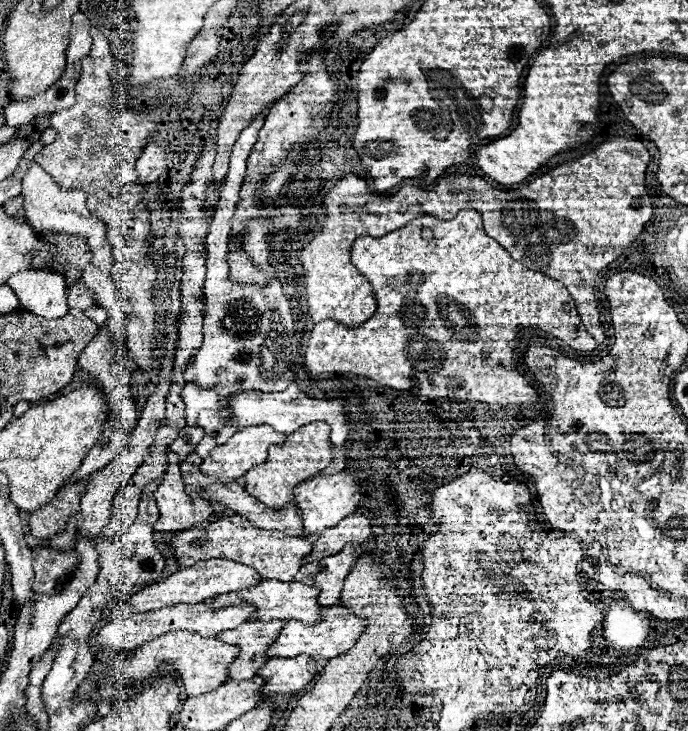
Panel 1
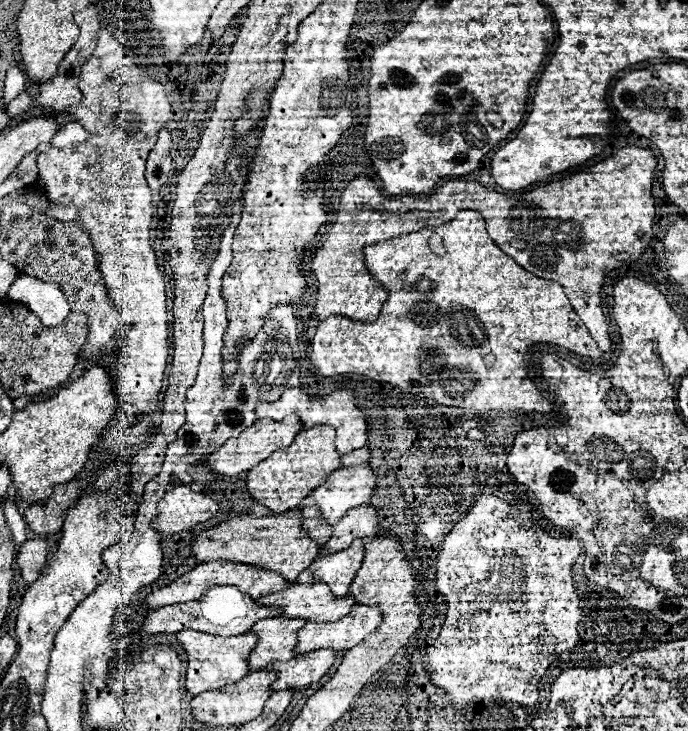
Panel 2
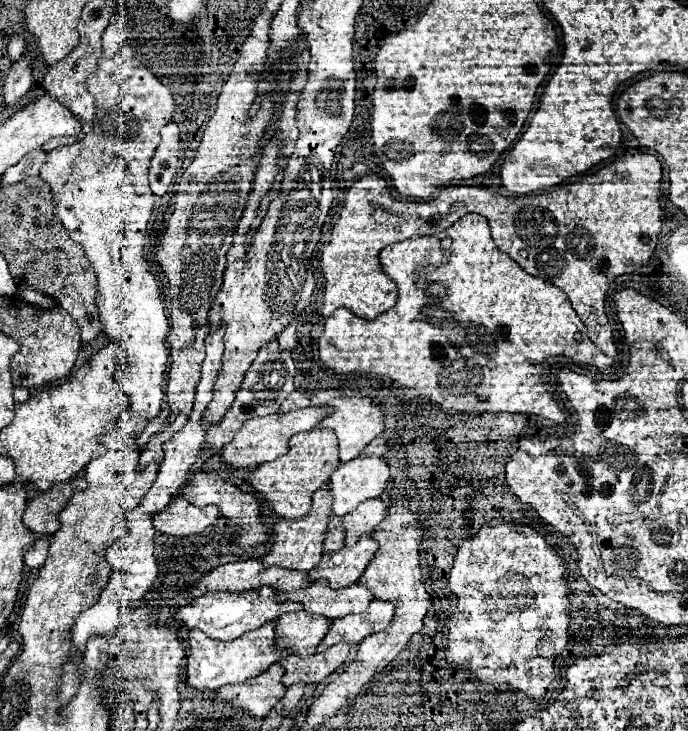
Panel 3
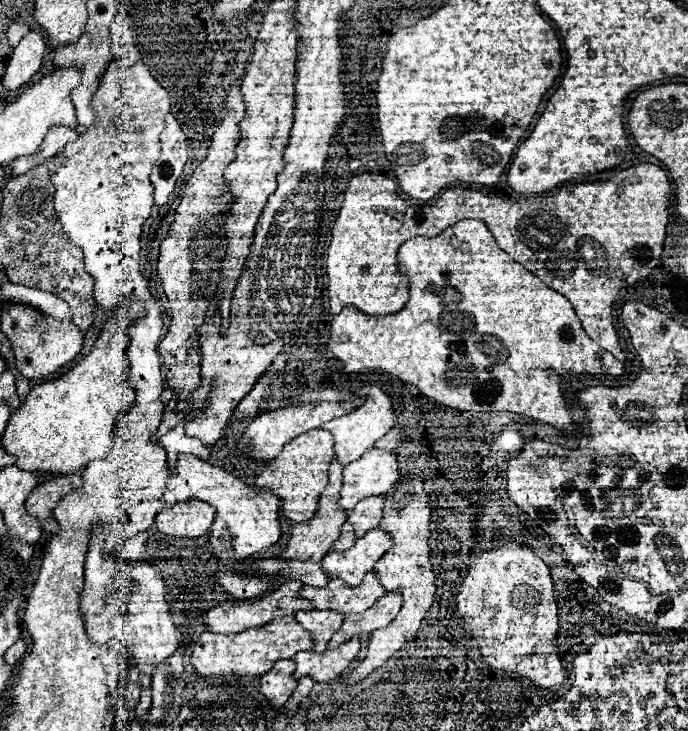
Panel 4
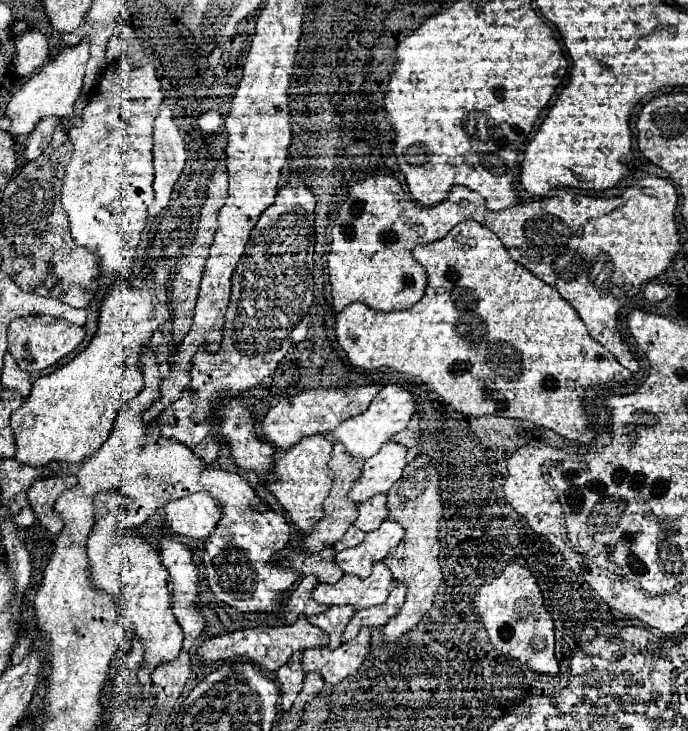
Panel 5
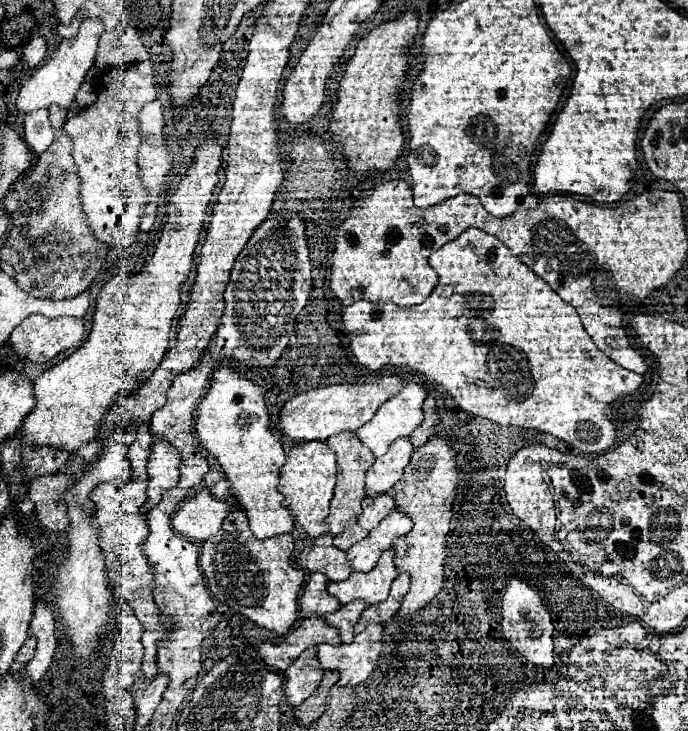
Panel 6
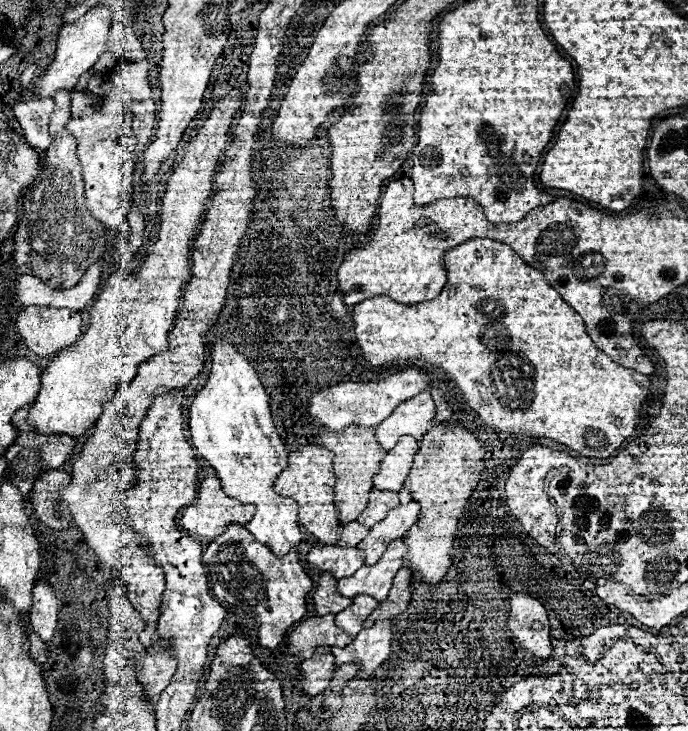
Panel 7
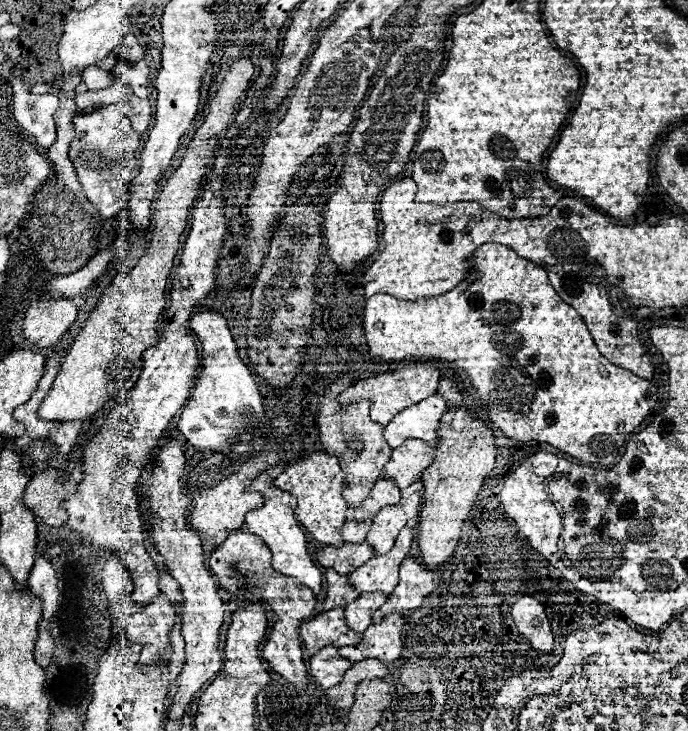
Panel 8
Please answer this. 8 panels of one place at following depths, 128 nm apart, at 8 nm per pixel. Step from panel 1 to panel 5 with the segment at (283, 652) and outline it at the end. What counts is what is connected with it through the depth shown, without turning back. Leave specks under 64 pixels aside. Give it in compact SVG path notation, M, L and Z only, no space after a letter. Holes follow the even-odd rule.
M396 584L392 588L388 600L382 606L372 606L370 610L358 610L350 618L350 622L348 622L348 626L346 626L344 634L342 634L342 642L348 642L350 638L354 638L362 626L370 626L372 628L372 626L383 626L386 624L394 614L398 614L405 597L406 586L404 584Z

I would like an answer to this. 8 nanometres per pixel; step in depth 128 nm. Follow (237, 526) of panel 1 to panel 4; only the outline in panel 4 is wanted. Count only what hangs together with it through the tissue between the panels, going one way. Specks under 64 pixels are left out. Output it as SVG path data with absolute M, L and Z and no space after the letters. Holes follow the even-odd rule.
M332 462L330 466L330 486L322 492L320 496L320 504L318 504L318 512L314 514L314 518L302 522L302 524L296 524L292 526L292 532L290 532L290 538L288 538L288 544L286 544L286 550L278 556L280 560L300 560L300 562L320 562L324 558L324 554L332 548L334 540L338 540L338 534L340 534L340 526L346 522L346 510L342 510L336 500L340 496L340 486L342 486L342 466L336 462Z

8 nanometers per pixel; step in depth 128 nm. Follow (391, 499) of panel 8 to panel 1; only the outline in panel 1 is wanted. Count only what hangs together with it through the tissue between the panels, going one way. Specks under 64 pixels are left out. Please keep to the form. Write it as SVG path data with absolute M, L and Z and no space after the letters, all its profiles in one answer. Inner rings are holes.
M354 512L348 518L344 518L342 522L338 522L338 526L324 530L318 536L318 540L312 544L312 552L304 558L304 562L314 562L324 556L334 556L346 544L354 544L356 548L360 548L360 544L364 544L370 538L370 534L372 534L370 520L366 516Z

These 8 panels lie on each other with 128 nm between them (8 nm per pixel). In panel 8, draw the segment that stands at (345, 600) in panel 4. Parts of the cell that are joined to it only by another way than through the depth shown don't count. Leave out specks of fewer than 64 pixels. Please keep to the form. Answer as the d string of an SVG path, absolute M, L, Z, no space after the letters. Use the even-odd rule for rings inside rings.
M406 526L398 534L394 548L388 554L372 556L370 562L358 566L358 570L354 570L348 576L348 584L354 586L354 590L358 592L390 594L398 584L398 566L410 554L412 540L414 540L414 530Z

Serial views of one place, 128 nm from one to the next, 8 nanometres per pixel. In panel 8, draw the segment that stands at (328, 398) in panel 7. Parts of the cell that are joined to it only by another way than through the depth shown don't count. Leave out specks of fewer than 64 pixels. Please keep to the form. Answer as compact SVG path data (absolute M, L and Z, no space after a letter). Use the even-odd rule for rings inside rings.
M429 361L423 363L414 362L404 366L402 370L378 374L378 376L368 378L368 380L358 380L350 388L340 392L336 400L342 406L356 404L356 402L362 402L362 400L370 400L372 402L372 420L382 424L382 426L386 426L386 422L390 422L390 418L394 418L394 414L398 414L406 406L412 406L412 404L422 402L428 396L436 394L438 382L440 382L440 372L438 372L436 366L432 365Z

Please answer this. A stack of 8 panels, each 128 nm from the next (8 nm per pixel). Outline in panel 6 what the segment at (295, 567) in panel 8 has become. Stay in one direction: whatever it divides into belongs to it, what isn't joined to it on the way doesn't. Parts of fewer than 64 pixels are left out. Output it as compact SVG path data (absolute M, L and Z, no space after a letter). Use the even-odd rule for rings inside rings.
M222 362L212 376L208 396L198 404L196 430L202 448L206 448L222 466L232 482L232 492L244 506L250 528L258 538L288 534L294 528L294 516L282 506L284 498L276 490L278 470L286 462L280 436L270 432L270 414L260 388L238 374L230 362Z

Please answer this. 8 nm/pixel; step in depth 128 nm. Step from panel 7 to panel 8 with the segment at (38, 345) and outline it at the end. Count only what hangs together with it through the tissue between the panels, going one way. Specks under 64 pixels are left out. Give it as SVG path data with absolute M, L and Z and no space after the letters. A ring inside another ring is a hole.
M72 300L34 302L22 324L26 340L36 348L54 348L78 320L78 306Z

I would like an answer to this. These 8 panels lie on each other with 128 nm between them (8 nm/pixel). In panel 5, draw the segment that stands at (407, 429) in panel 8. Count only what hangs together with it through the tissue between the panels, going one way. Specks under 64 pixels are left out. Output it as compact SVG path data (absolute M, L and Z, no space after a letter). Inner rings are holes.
M388 384L376 394L376 398L370 402L366 412L358 414L356 418L348 418L346 422L340 422L340 426L330 430L330 436L334 442L342 442L346 452L352 458L370 458L378 452L378 448L382 444L386 444L394 434L398 434L400 430L404 430L408 426L415 411L415 397L408 390L404 390L396 384Z

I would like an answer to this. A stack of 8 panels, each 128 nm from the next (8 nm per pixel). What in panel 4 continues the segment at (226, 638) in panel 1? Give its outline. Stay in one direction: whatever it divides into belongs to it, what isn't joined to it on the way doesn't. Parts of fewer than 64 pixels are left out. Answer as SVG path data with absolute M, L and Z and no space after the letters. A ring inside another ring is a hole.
M298 610L294 614L294 620L298 620L298 624L308 630L312 634L314 640L314 652L322 652L326 650L326 644L330 642L332 634L338 630L338 626L344 620L344 614L334 612L334 610Z

